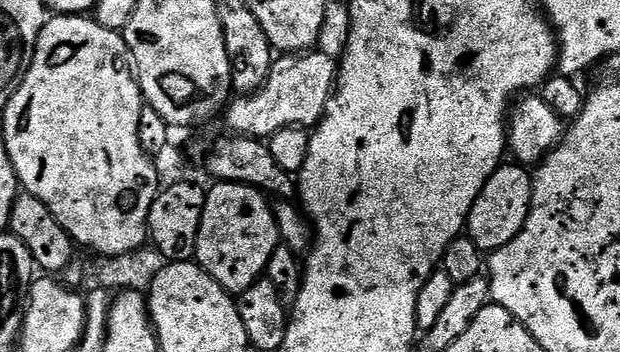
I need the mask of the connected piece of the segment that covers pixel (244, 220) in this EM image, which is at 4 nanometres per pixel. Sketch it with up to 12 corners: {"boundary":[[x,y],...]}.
{"boundary":[[206,190],[196,261],[232,296],[280,245],[271,199]]}

